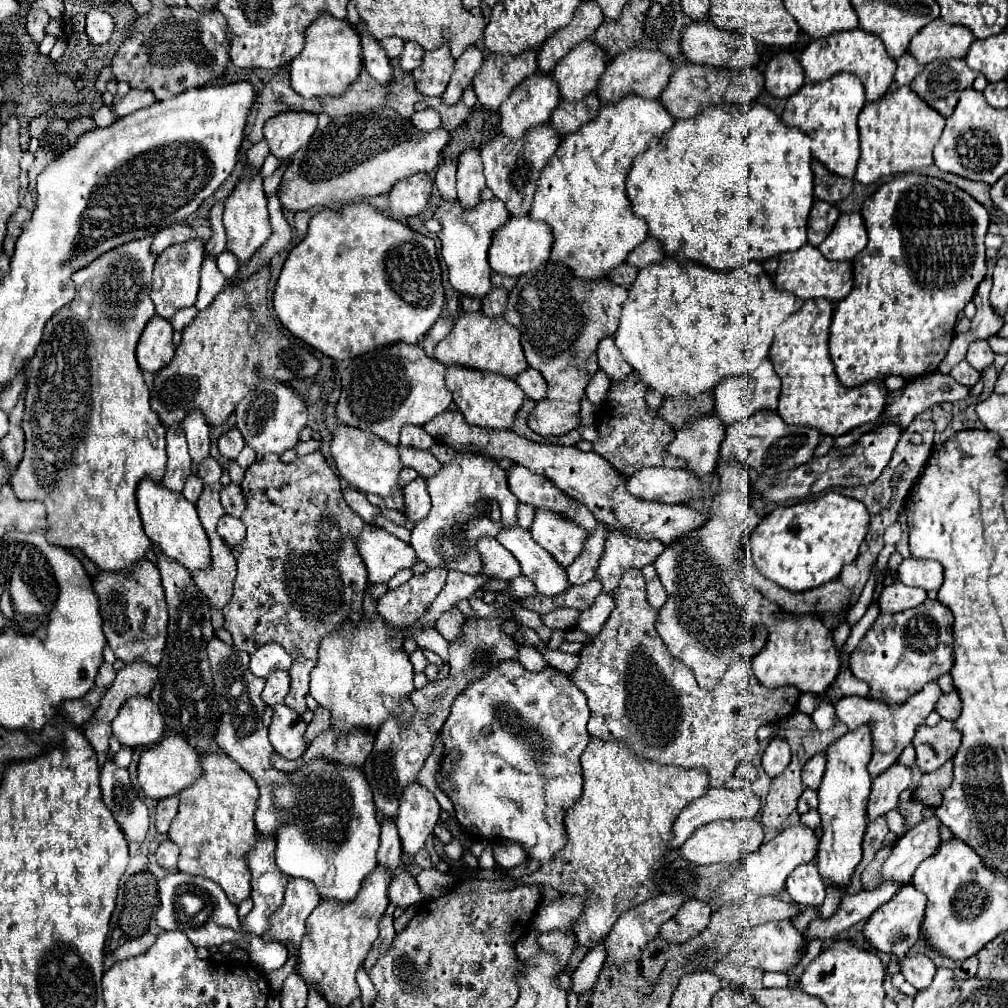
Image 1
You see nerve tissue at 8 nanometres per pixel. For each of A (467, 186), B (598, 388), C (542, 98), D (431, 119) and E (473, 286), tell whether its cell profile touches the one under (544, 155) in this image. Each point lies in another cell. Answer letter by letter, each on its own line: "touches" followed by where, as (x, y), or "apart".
A: touches (482, 168)
B: apart
C: touches (523, 135)
D: apart
E: touches (504, 205)

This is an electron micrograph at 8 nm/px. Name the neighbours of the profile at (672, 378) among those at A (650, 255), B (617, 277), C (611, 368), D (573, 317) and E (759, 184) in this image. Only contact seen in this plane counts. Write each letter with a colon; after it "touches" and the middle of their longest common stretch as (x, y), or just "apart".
A: touches (651, 264)
B: touches (634, 280)
C: touches (622, 355)
D: touches (620, 314)
E: touches (700, 264)

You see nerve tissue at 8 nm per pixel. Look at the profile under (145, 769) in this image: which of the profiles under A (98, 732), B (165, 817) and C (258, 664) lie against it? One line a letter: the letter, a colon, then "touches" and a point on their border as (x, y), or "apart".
A: apart
B: touches (168, 796)
C: apart

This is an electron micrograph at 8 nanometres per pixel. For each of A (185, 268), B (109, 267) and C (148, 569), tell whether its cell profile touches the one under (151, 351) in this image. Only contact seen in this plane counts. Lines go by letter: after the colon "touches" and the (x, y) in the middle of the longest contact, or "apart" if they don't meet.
A: touches (162, 317)
B: touches (137, 343)
C: apart

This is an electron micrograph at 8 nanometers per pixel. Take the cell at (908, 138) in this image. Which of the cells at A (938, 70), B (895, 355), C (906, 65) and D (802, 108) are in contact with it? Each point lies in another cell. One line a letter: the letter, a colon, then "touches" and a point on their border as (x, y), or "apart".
A: touches (925, 103)
B: touches (905, 173)
C: touches (898, 88)
D: touches (858, 139)

